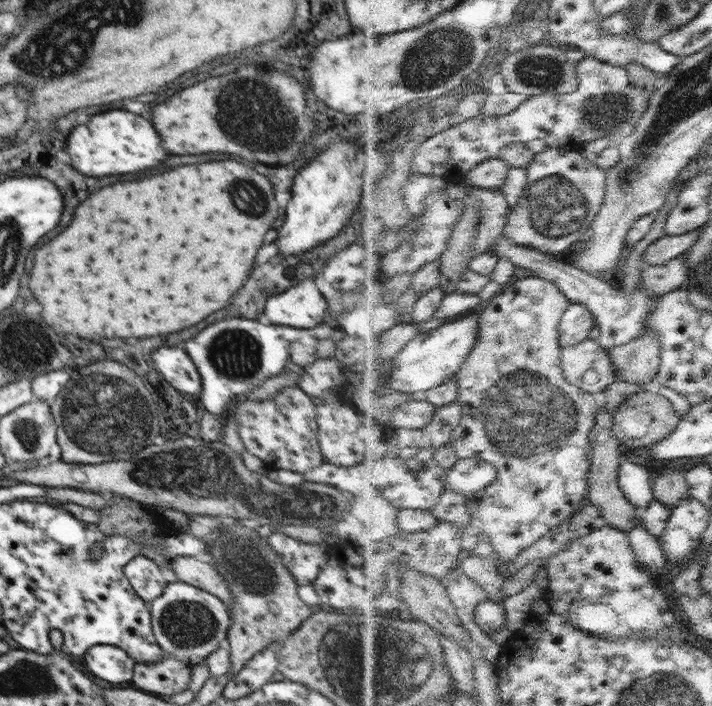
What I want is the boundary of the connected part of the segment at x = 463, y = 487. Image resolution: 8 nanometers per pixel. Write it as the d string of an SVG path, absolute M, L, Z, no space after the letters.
M478 457L461 459L449 474L452 491L470 498L498 481L498 467Z

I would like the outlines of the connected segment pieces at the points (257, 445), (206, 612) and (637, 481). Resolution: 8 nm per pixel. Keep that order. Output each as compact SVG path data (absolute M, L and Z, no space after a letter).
M286 386L267 400L236 400L229 409L244 448L258 457L267 468L288 470L304 475L325 463L317 439L318 427L315 399L299 386Z
M184 581L167 583L164 593L149 603L149 609L155 642L164 652L192 666L226 643L227 632L231 630L228 628L231 614L222 600Z
M626 461L620 472L620 483L626 497L641 511L646 510L655 501L654 484L648 468Z

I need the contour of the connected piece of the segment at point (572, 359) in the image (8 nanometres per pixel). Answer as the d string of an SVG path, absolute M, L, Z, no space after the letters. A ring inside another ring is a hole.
M588 338L588 340L584 340L576 346L563 346L560 358L562 358L562 366L565 368L568 380L588 392L594 392L594 394L596 392L606 392L611 384L621 380L619 370L612 360L610 349L597 340Z

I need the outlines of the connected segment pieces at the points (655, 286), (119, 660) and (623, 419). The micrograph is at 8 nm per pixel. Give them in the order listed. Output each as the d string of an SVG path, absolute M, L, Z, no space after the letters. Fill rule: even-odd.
M687 254L674 258L668 265L646 265L643 270L643 286L651 294L664 296L684 287L690 278Z
M112 645L91 646L81 660L93 679L104 685L112 682L112 686L130 681L136 663L125 650Z
M642 391L625 400L615 414L615 433L625 449L643 451L656 447L656 444L670 438L679 427L683 417L674 410L670 398L659 393Z

